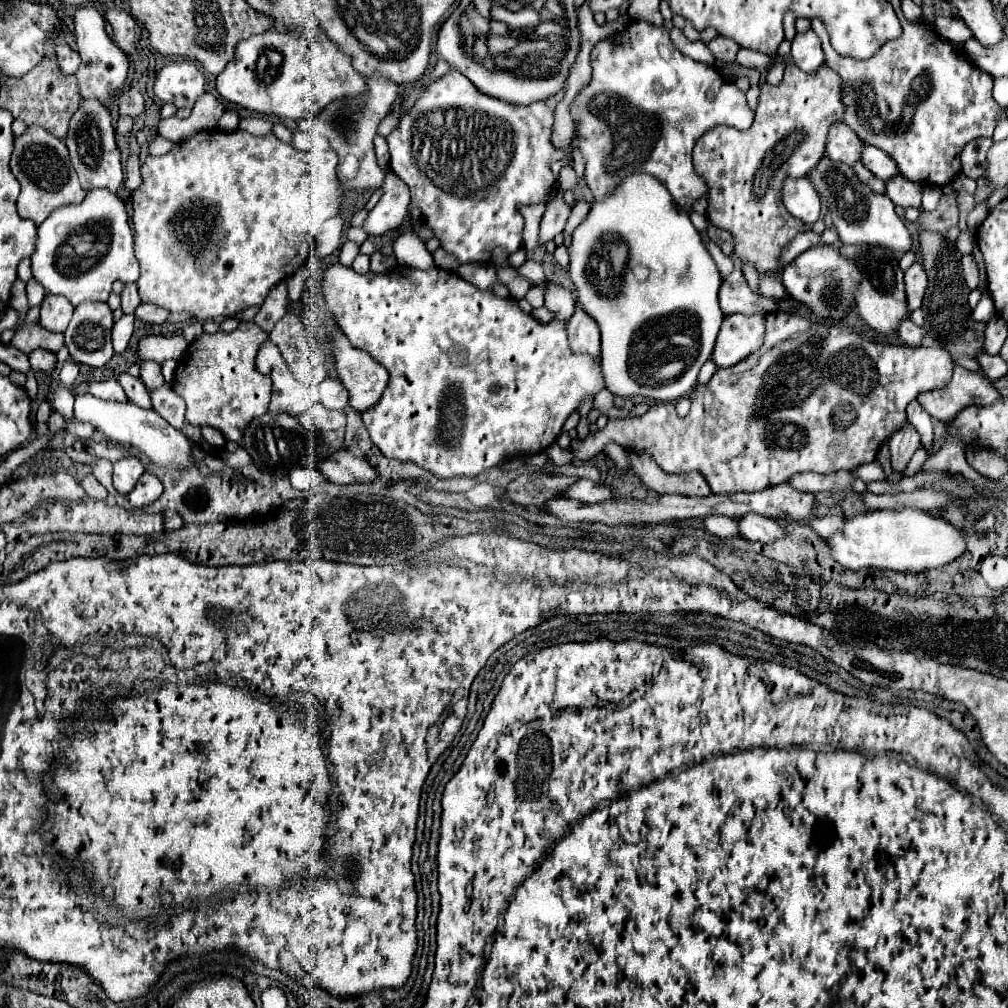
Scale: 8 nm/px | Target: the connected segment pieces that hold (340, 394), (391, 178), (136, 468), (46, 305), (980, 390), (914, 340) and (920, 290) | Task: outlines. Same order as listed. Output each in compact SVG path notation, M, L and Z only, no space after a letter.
M324 379L320 383L320 401L328 409L344 409L348 405L348 391L338 379Z
M388 171L382 185L382 197L376 203L376 207L368 213L362 229L368 235L384 235L388 231L398 229L408 213L408 205L410 205L408 185L398 175Z
M126 455L114 463L114 487L118 493L128 495L144 473L144 463L136 455Z
M46 295L40 303L40 323L50 331L64 331L72 317L72 303L60 295Z
M956 367L956 377L944 389L926 391L918 395L922 407L934 417L950 421L968 405L992 405L1004 399L1000 391L984 377L982 371L968 371L964 367Z
M906 317L906 319L900 321L898 335L900 335L900 339L902 339L908 347L918 347L918 345L922 343L922 329L920 329L910 317Z
M914 263L908 269L908 279L906 279L906 301L908 301L908 313L912 313L914 309L918 309L922 305L924 299L924 291L926 291L926 271L920 263Z

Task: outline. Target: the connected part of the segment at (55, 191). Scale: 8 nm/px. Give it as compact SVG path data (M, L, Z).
M28 125L22 135L14 135L14 153L10 169L22 185L18 195L18 213L24 219L32 219L36 225L40 225L54 209L70 203L80 203L86 195L86 191L80 187L74 167L68 161L66 143L62 139L56 139L56 135L44 131L42 127Z

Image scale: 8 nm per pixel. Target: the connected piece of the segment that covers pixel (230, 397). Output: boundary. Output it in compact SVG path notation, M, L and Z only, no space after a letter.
M240 321L240 325L230 331L216 331L212 335L202 333L198 339L194 339L190 343L190 347L186 349L186 353L178 359L178 367L174 371L174 391L184 397L186 401L186 421L190 421L192 425L210 425L216 427L218 431L224 433L224 437L228 441L240 441L242 433L246 429L246 425L268 411L270 405L270 395L272 395L272 379L270 375L264 375L256 369L256 353L260 349L260 343L264 343L268 339L266 331L260 331L260 327L256 327L254 321Z

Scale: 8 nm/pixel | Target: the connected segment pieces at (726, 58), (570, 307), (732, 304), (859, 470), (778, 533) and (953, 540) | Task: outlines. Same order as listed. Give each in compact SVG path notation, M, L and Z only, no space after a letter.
M716 37L708 43L708 49L712 51L712 55L722 61L722 63L732 63L736 59L736 53L738 53L738 45L732 41L732 39L726 39L726 37Z
M542 283L546 295L546 307L556 315L558 321L568 321L574 313L576 299L570 289L556 283Z
M738 267L722 283L720 307L722 307L724 315L732 315L732 313L756 315L756 311L762 311L762 313L776 311L778 309L778 301L754 293L748 287L748 283L746 283L740 267Z
M878 461L862 463L860 467L856 467L854 475L856 475L856 477L860 477L862 481L866 481L866 483L868 483L868 481L882 481L882 479L886 479L884 469L882 469L882 465L880 465Z
M748 513L738 521L738 529L746 539L752 541L762 541L762 543L772 543L774 539L784 537L784 529L780 527L778 521L758 515L758 513Z
M906 507L902 511L878 509L844 519L840 533L828 541L832 557L846 569L894 569L894 571L926 571L946 565L960 557L966 549L964 535L946 519L934 517L926 511Z

